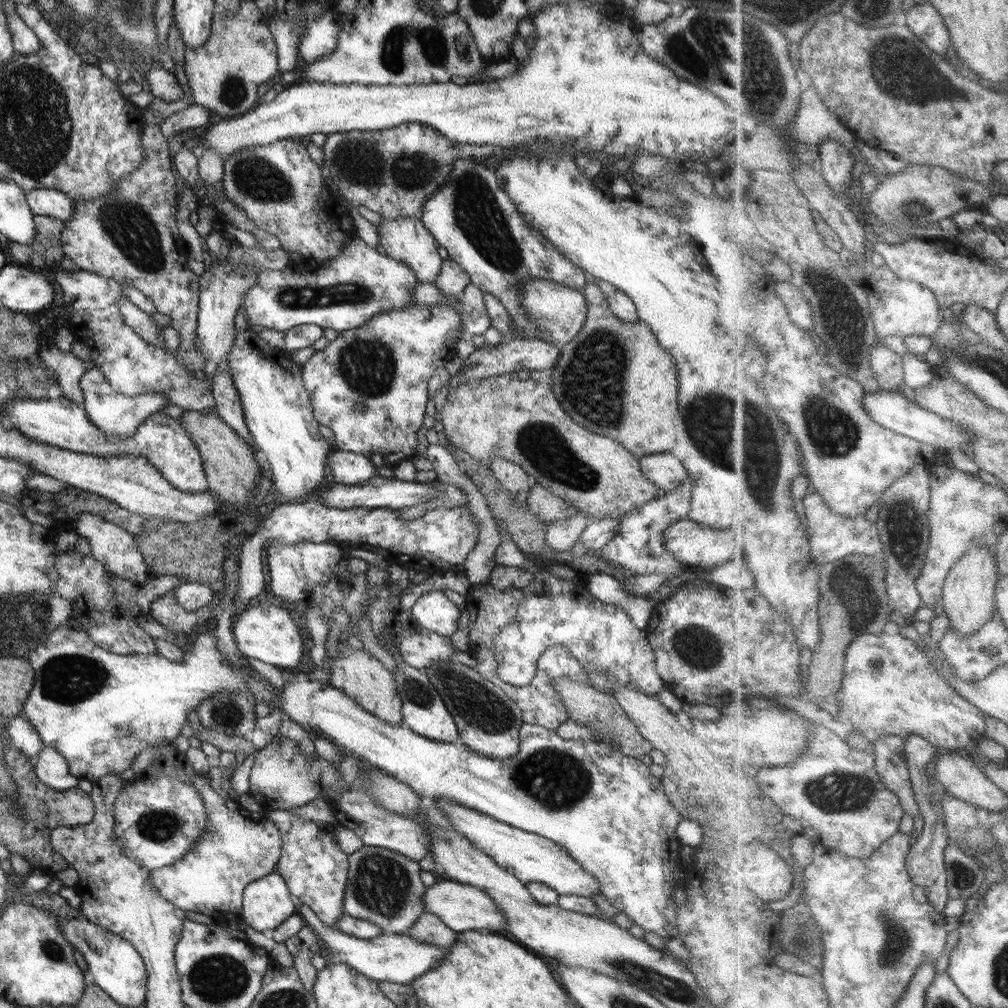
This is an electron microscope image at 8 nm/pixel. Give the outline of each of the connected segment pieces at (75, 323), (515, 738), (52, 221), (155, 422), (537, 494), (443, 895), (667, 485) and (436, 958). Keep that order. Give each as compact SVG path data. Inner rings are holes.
M64 269L56 272L54 284L58 284L62 290L58 306L63 312L70 315L70 318L66 320L68 322L66 327L88 346L93 366L102 371L102 375L114 390L125 396L137 396L144 392L160 391L164 393L165 398L169 399L169 405L182 407L184 411L204 412L214 408L215 402L210 396L212 392L209 381L205 381L201 374L188 369L172 352L145 342L132 328L125 324L126 322L120 316L117 308L117 300L123 296L121 285L118 282L112 278L105 278L81 269L77 272Z
M455 659L448 660L448 662L446 660L436 662L434 666L420 671L430 679L430 683L440 693L442 701L446 703L446 708L454 717L458 734L465 746L471 748L476 754L492 759L510 758L519 752L524 723L522 713L518 705L498 685L494 685L490 680L484 678L475 667L470 668Z
M34 215L33 221L36 236L32 244L24 245L9 241L12 256L18 260L20 266L30 270L62 265L66 258L61 246L64 221L42 215Z
M161 412L152 414L138 426L133 438L136 440L138 454L146 456L174 488L187 493L202 493L208 490L200 451L196 449L194 441L178 419Z
M538 482L526 493L525 498L528 508L537 513L548 525L559 518L568 519L575 512L568 502Z
M442 879L434 886L427 888L422 901L424 901L426 911L440 917L445 925L457 933L484 930L484 932L506 934L506 915L496 907L496 903L492 901L488 893L474 886Z
M650 453L639 457L638 462L648 481L660 487L664 494L678 488L688 477L682 462L672 453Z
M294 894L290 895L294 905L298 905L298 912L303 917L305 924L318 934L321 945L334 955L334 960L347 964L356 969L358 973L375 981L393 982L398 984L410 984L438 966L444 958L442 948L432 945L432 943L422 943L410 937L408 934L385 933L370 939L361 939L334 928L328 928L324 922L320 921L316 913L306 904L299 904L300 899Z

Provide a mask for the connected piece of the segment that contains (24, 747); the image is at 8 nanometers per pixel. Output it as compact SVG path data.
M12 716L8 720L8 736L10 736L13 748L16 748L20 753L23 753L31 760L38 759L41 754L42 743L40 734L36 732L36 728L24 718L24 716Z

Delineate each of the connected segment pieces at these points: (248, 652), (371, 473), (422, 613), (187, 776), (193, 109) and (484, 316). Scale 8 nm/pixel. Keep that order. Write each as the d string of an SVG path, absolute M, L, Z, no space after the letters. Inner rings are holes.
M250 606L235 618L232 633L236 646L247 658L256 658L277 668L294 668L294 670L302 662L304 642L300 628L288 611L281 607L252 608Z
M333 449L326 456L327 474L334 483L364 484L377 475L377 466L366 455Z
M432 588L430 592L422 594L408 613L412 613L416 625L450 637L458 630L458 618L463 612L442 589Z
M161 747L157 756L150 764L153 768L162 765L162 771L179 780L191 780L200 791L207 809L206 830L198 838L198 842L174 864L166 866L165 870L151 871L151 882L157 887L162 898L174 903L178 909L201 912L208 908L210 912L233 912L242 916L244 890L255 881L275 872L281 855L282 836L278 826L267 818L265 811L250 812L237 801L225 799L216 794L208 784L208 778L194 772L192 765L184 764L183 769L176 770L184 756L178 754L176 748ZM168 760L176 760L176 764L168 764Z
M192 103L172 116L164 119L159 128L164 134L164 138L168 140L170 136L176 136L182 130L190 130L190 128L202 128L211 124L210 110L198 103Z
M470 284L459 299L458 314L461 326L464 327L465 338L484 335L488 328L492 327L483 296L482 291Z

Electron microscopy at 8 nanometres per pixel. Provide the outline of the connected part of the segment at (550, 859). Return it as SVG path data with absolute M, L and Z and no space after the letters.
M434 798L435 806L449 816L450 825L454 827L454 830L466 837L484 854L494 859L498 866L510 871L510 874L514 874L524 884L538 882L552 888L559 896L572 895L592 898L601 894L601 883L594 875L582 868L580 863L570 857L564 847L548 838L538 836L538 834L513 828L489 815L447 801L442 798Z

